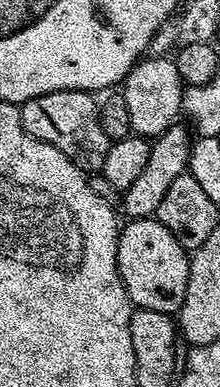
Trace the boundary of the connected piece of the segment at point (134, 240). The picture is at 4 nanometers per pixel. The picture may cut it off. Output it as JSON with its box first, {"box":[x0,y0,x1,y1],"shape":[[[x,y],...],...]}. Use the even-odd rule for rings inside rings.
{"box":[116,216,189,315],"shape":[[[155,216],[138,217],[127,224],[120,229],[120,238],[116,241],[116,266],[133,306],[169,315],[179,314],[186,295],[189,254]]]}

